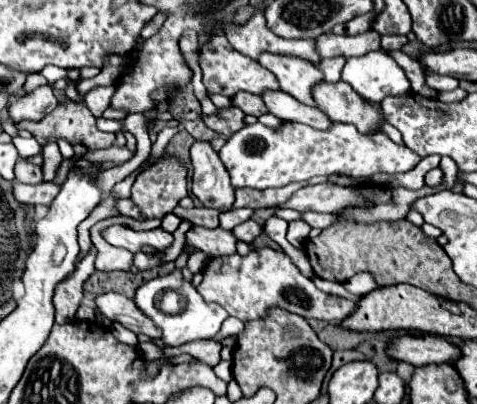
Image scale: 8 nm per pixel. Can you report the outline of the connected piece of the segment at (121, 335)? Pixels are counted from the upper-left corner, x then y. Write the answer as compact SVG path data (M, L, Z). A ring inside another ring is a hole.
M113 323L111 325L111 331L115 333L115 337L121 341L121 343L127 343L127 345L137 345L139 341L137 341L137 335L133 333L133 331L129 331L129 329L125 329L123 325L119 325L119 323Z

